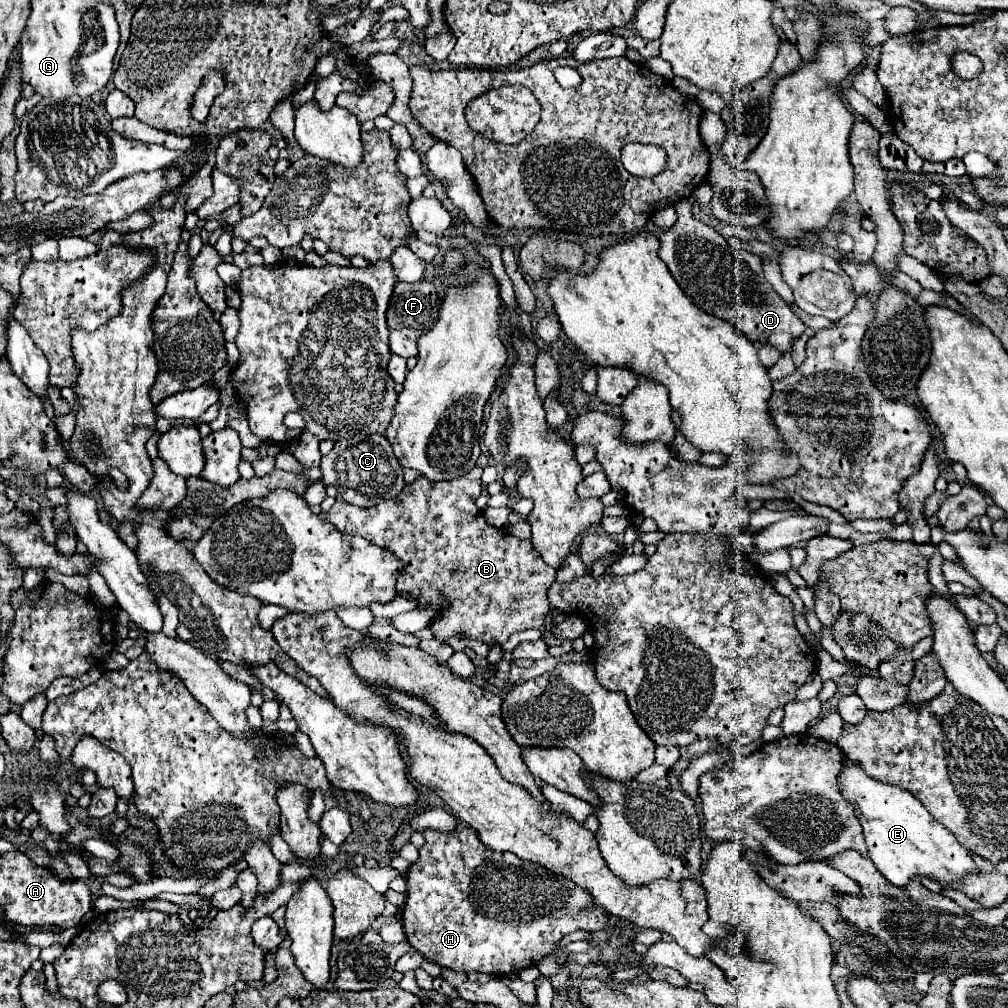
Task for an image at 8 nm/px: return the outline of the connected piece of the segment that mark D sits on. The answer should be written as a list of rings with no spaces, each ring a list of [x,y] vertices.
[[[691,207],[679,209],[675,225],[661,233],[659,239],[659,257],[665,261],[667,269],[687,297],[691,297],[691,301],[703,311],[725,321],[733,321],[737,331],[741,331],[747,339],[769,341],[785,353],[805,331],[803,321],[791,313],[789,305],[765,281],[761,259],[747,251],[733,249],[719,231],[697,221]]]

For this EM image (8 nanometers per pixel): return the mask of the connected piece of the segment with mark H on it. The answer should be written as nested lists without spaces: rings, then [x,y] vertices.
[[[459,823],[457,831],[451,835],[425,829],[423,837],[425,845],[419,849],[419,859],[407,873],[403,927],[411,947],[441,967],[463,973],[483,971],[489,975],[509,975],[537,965],[573,931],[601,931],[609,927],[609,915],[593,903],[589,891],[583,891],[583,887],[577,887],[569,879],[531,861],[523,861],[513,853],[497,853],[485,847],[477,837],[477,831],[467,823]]]

